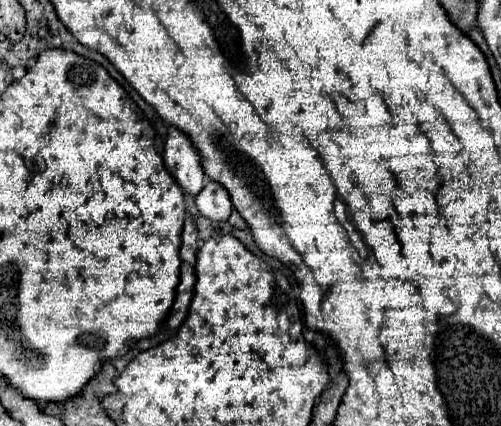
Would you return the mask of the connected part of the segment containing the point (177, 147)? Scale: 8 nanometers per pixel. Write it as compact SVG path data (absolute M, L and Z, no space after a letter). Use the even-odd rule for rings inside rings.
M173 126L167 130L165 150L163 150L163 162L171 176L179 182L179 186L187 194L197 194L203 188L203 166L201 166L201 154L191 144L189 136Z

